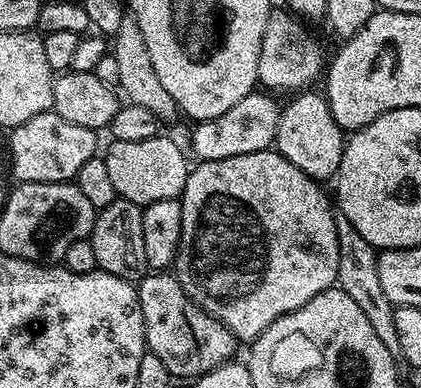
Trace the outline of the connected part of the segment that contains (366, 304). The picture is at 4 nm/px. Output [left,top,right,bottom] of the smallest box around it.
[334,211,404,363]

